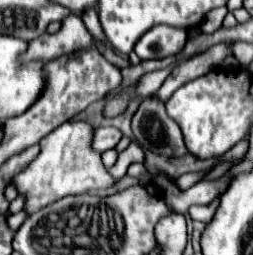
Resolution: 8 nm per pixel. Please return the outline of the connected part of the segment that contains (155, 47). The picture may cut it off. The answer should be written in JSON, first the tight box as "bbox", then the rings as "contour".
{"bbox":[134,25,186,59],"contour":[[[156,25],[138,39],[134,51],[140,59],[164,59],[182,51],[186,39],[186,29]]]}

